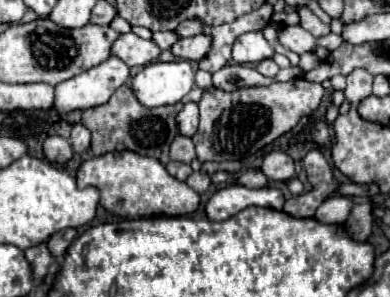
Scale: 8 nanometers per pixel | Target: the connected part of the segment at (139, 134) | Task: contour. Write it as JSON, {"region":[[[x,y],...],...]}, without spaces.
{"region":[[[121,86],[121,90],[117,90],[107,104],[83,110],[83,120],[81,122],[89,128],[89,132],[93,136],[91,138],[93,154],[101,156],[101,154],[115,152],[115,150],[133,150],[137,154],[151,156],[151,158],[157,158],[159,162],[167,164],[169,162],[169,146],[171,146],[173,138],[179,134],[175,116],[187,102],[199,102],[201,92],[203,92],[201,88],[193,88],[177,104],[147,108],[135,98],[135,94],[133,94],[133,90],[129,86]]]}

